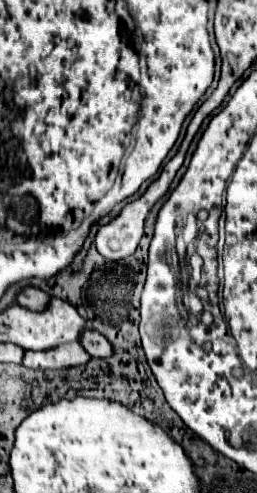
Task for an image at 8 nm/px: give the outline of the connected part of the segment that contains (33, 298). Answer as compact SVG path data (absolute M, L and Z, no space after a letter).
M28 286L28 288L24 288L24 290L18 294L16 302L18 302L20 306L28 308L28 310L42 312L42 310L46 310L46 306L48 306L48 302L50 302L50 294L42 292L40 288Z

